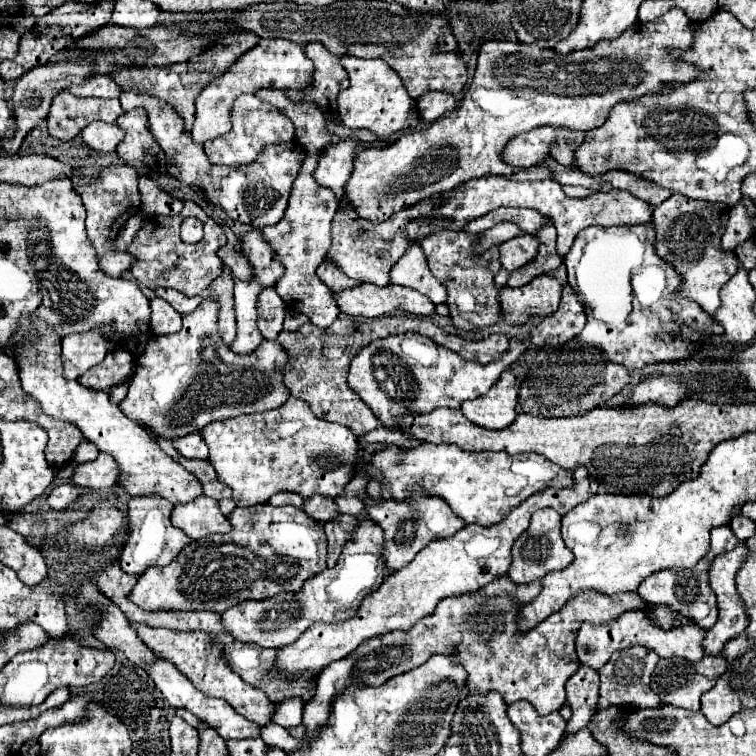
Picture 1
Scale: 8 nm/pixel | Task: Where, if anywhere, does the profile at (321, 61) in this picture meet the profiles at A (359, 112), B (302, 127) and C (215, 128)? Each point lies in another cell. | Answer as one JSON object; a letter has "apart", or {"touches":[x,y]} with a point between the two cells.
{"A":{"touches":[342,90]},"B":{"touches":[306,102]},"C":{"touches":[311,73]}}

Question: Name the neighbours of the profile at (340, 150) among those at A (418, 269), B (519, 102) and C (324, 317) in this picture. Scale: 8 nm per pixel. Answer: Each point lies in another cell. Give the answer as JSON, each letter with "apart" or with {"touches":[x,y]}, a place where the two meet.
{"A":"apart","B":{"touches":[349,177]},"C":{"touches":[321,183]}}

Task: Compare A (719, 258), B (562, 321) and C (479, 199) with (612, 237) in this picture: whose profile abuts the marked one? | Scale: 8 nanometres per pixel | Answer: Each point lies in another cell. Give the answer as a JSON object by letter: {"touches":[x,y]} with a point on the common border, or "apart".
{"A":{"touches":[679,274]},"B":{"touches":[584,312]},"C":{"touches":[603,227]}}

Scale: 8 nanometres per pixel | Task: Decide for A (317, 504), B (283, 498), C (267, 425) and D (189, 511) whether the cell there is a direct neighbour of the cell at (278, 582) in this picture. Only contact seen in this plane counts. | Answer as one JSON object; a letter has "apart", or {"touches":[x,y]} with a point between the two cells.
{"A":{"touches":[308,514]},"B":{"touches":[285,505]},"C":{"touches":[251,505]},"D":{"touches":[217,533]}}

